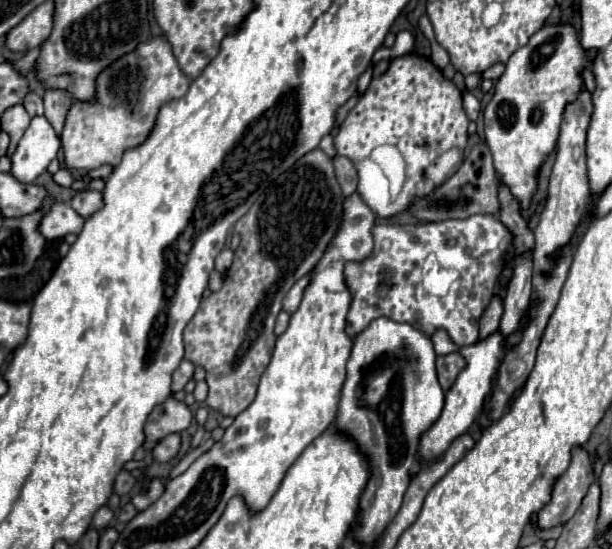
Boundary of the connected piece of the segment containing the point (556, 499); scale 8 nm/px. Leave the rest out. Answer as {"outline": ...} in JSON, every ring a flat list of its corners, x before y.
{"outline":[[573,447,569,473,563,473,551,491,551,501,539,511,539,527,551,529,567,523,579,509,589,485,593,483,591,457,583,447]]}

